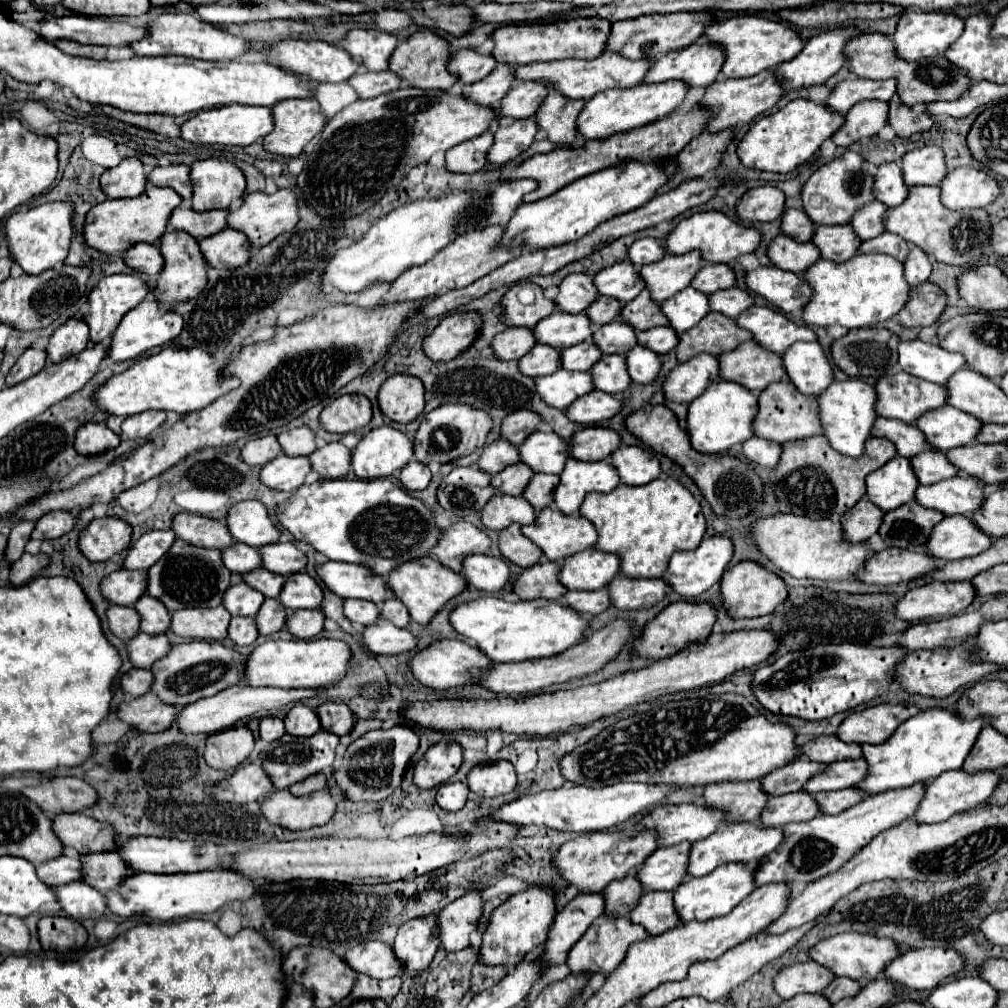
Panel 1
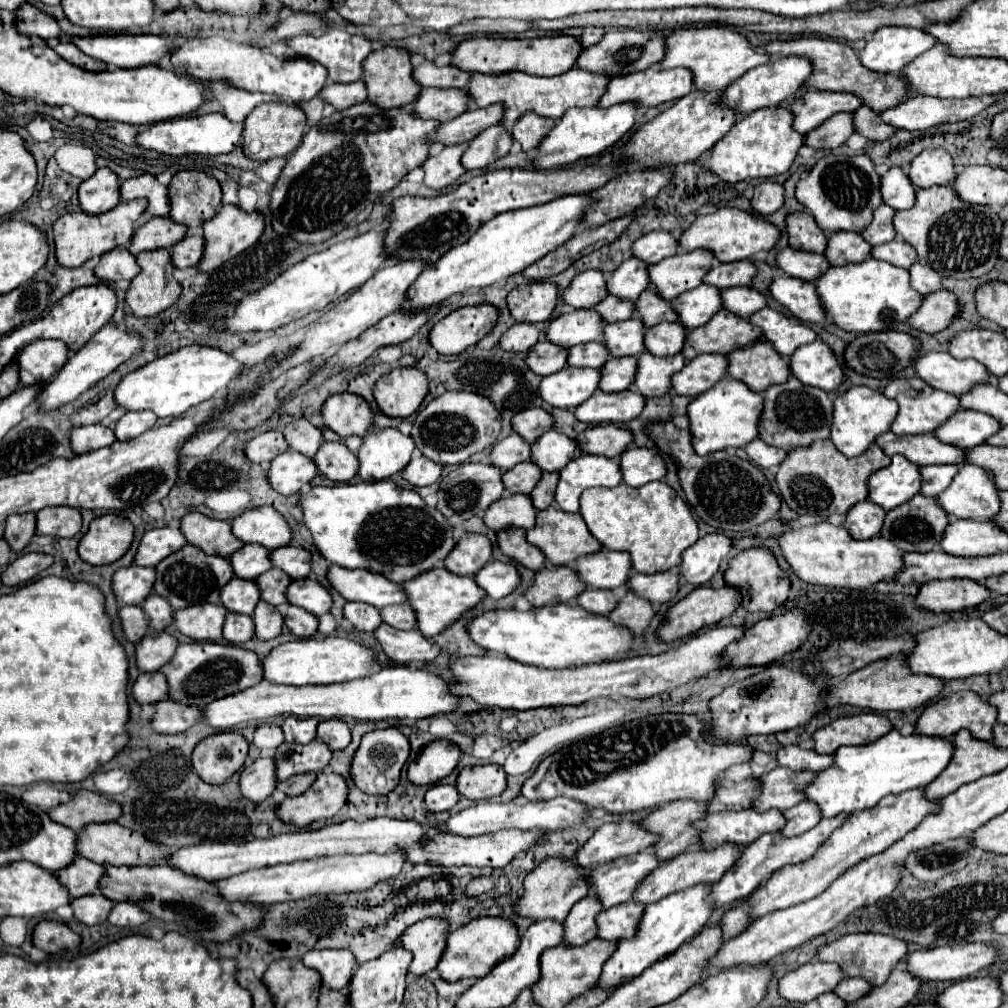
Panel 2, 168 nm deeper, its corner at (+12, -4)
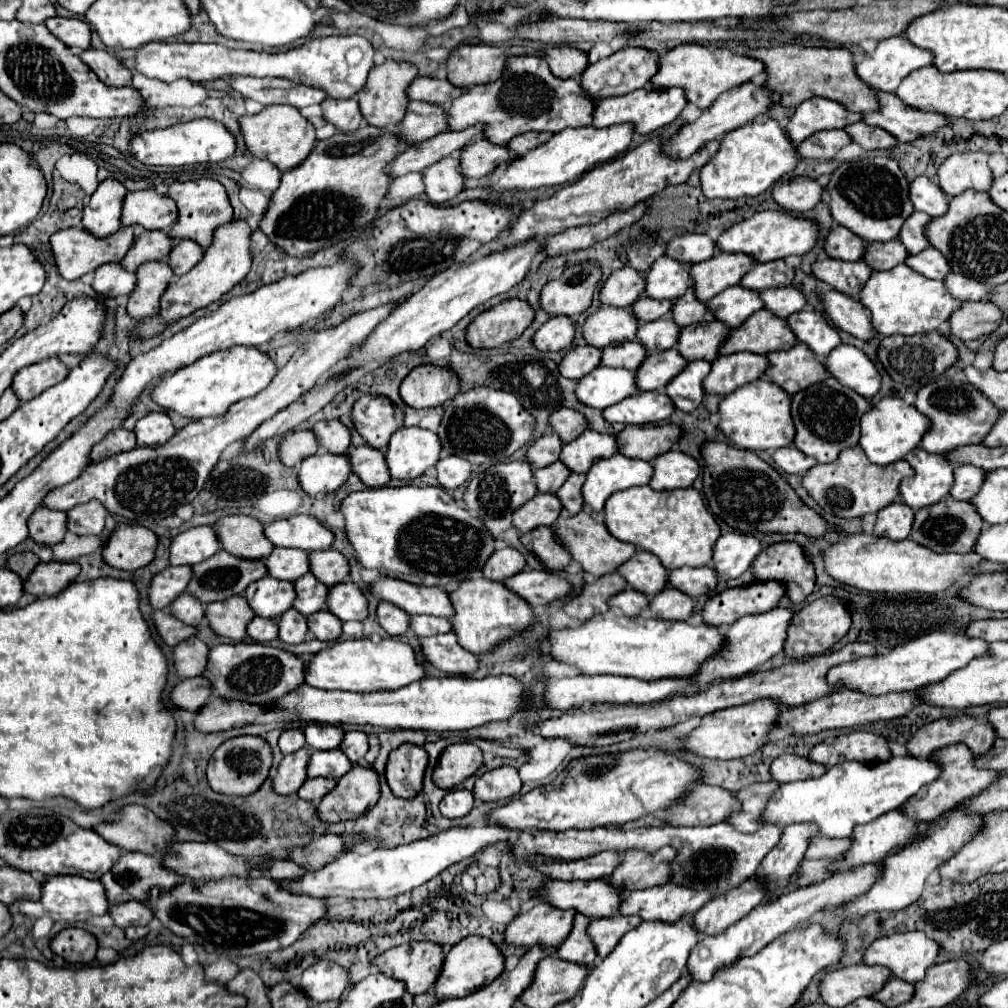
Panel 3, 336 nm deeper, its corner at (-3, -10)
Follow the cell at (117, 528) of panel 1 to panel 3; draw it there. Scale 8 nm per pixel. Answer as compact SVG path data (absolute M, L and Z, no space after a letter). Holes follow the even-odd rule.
M116 523L116 529L102 549L102 559L114 569L136 571L154 559L156 543L158 537L154 531L140 525Z

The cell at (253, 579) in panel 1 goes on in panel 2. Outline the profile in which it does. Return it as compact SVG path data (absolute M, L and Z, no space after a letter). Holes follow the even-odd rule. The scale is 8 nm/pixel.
M273 567L269 569L269 573L263 573L261 577L257 577L257 585L261 589L261 599L279 607L289 603L287 601L287 587L293 579L287 573L281 573L281 569Z

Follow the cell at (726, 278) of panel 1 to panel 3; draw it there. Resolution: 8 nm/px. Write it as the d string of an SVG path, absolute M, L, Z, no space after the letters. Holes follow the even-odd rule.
M772 261L772 263L756 263L748 275L740 281L742 287L752 291L764 291L770 287L786 287L794 279L794 269L788 267L784 261Z

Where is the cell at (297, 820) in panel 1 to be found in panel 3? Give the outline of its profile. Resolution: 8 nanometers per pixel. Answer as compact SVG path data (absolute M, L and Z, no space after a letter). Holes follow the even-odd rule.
M354 765L348 775L338 779L336 787L320 801L318 815L324 823L340 823L356 819L366 809L374 807L380 797L378 775L370 767Z

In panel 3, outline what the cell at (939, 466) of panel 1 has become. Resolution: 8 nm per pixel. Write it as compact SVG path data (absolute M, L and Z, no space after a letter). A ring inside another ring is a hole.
M956 465L954 467L954 485L950 495L960 501L968 501L982 485L984 471L972 465Z

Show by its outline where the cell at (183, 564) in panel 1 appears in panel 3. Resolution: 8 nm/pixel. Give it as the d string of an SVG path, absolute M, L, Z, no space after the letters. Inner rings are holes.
M218 551L216 555L212 555L212 559L206 559L198 565L192 565L192 579L186 587L186 593L196 595L196 599L200 599L202 605L208 605L214 601L242 595L250 583L262 579L264 575L266 575L266 567L260 559L240 559L240 557L234 557L226 551Z

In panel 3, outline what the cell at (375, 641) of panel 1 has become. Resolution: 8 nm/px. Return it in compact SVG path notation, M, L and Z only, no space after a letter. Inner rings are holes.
M452 633L444 635L434 635L434 637L420 637L420 647L424 659L448 673L448 675L466 675L478 669L478 659L476 655L460 649L456 643L456 637Z

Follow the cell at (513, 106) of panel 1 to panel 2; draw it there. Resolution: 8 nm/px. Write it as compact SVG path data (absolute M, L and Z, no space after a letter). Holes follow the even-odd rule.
M491 105L489 109L469 109L453 121L439 125L437 131L429 135L429 141L441 145L467 143L489 125L497 125L497 121L501 121L501 105Z

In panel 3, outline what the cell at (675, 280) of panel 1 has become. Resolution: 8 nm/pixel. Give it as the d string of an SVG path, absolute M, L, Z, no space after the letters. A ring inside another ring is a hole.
M716 253L712 259L694 263L690 267L690 279L696 299L708 301L726 287L738 285L744 273L752 269L754 261L750 255L736 253Z

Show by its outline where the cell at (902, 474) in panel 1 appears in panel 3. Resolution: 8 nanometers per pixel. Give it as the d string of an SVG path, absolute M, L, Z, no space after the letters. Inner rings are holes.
M922 447L910 451L904 457L914 469L914 477L906 477L900 483L900 503L914 511L934 505L944 499L954 483L954 467L942 455L926 453Z

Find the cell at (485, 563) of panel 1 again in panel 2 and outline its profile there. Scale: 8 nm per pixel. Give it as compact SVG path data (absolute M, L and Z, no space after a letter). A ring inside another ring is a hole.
M491 561L485 565L485 569L481 569L481 573L475 575L475 581L487 591L491 599L503 599L519 587L521 575L511 563Z

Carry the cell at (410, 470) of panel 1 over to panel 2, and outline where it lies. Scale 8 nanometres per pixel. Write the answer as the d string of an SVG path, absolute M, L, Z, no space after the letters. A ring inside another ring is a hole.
M419 451L413 455L411 463L403 469L403 477L413 485L413 487L425 487L433 485L443 473L443 465L431 461L429 457L423 457Z

